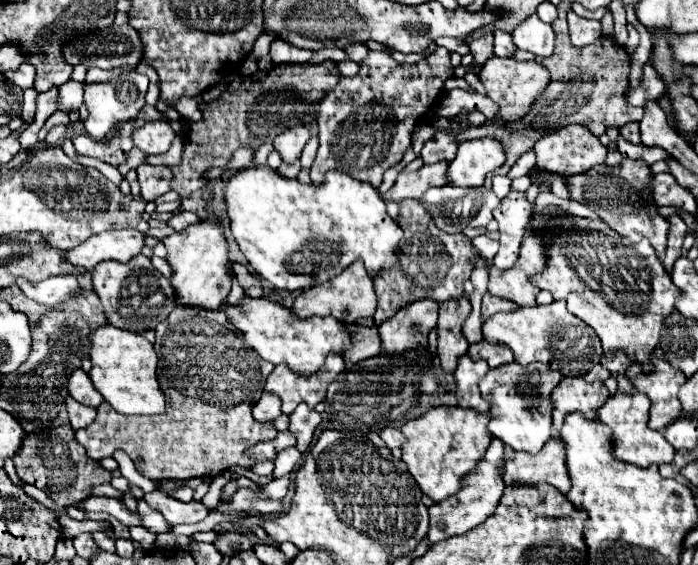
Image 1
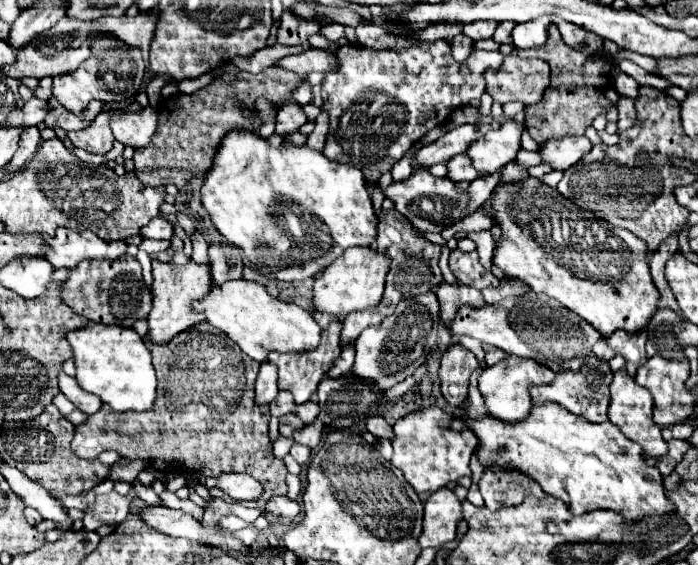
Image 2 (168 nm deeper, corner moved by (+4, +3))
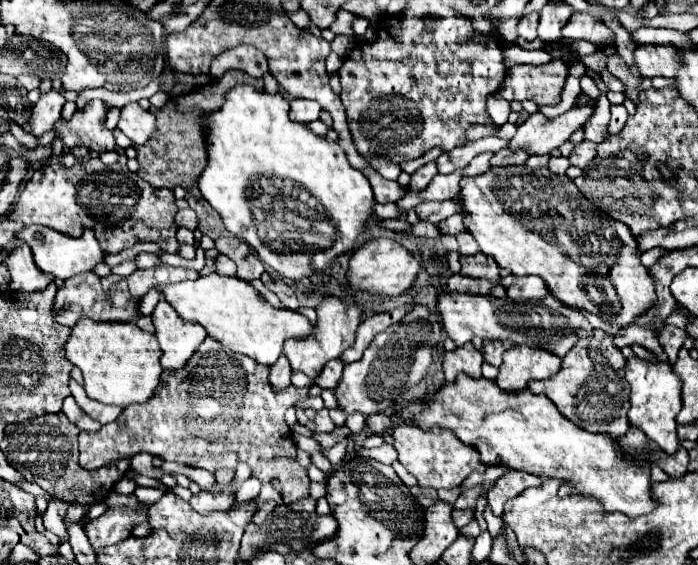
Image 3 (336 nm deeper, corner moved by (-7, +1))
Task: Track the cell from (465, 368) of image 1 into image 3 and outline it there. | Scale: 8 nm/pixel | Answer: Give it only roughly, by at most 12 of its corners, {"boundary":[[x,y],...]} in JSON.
{"boundary":[[472,342],[444,354],[446,382],[482,378],[482,354]]}

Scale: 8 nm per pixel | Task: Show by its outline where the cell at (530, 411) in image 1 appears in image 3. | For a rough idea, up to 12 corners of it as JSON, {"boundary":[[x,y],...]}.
{"boundary":[[514,346],[504,352],[496,384],[526,390],[530,380],[560,372],[546,350]]}

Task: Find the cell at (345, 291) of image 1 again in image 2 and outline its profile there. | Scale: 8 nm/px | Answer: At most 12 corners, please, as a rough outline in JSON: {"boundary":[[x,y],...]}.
{"boundary":[[349,248],[317,274],[319,312],[381,302],[389,258]]}

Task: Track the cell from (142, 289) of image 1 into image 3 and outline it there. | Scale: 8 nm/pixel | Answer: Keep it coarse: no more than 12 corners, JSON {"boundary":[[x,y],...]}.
{"boundary":[[94,272],[58,288],[56,322],[136,322],[124,280],[104,294]]}

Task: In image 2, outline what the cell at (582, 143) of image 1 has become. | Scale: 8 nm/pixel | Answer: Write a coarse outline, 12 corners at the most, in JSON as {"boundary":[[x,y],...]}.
{"boundary":[[585,136],[549,140],[539,154],[567,170],[591,150]]}

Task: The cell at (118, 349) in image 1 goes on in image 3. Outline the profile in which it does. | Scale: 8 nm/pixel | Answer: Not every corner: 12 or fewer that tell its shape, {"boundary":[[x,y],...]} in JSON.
{"boundary":[[78,320],[64,346],[102,404],[144,404],[160,344],[136,324]]}

